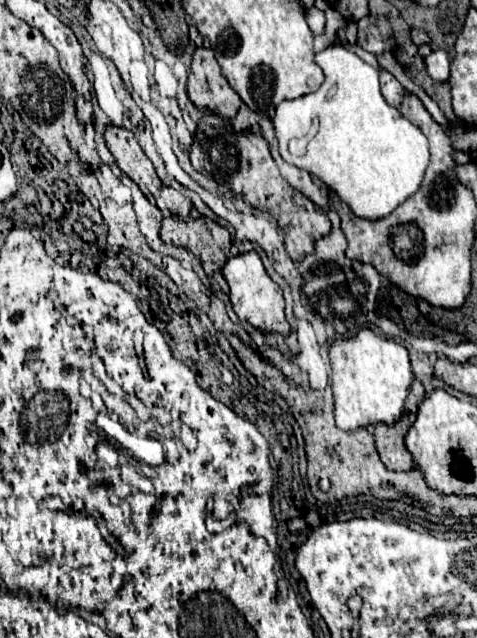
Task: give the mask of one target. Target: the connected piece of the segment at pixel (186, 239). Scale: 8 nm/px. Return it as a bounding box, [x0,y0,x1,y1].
[161,216,231,292]

